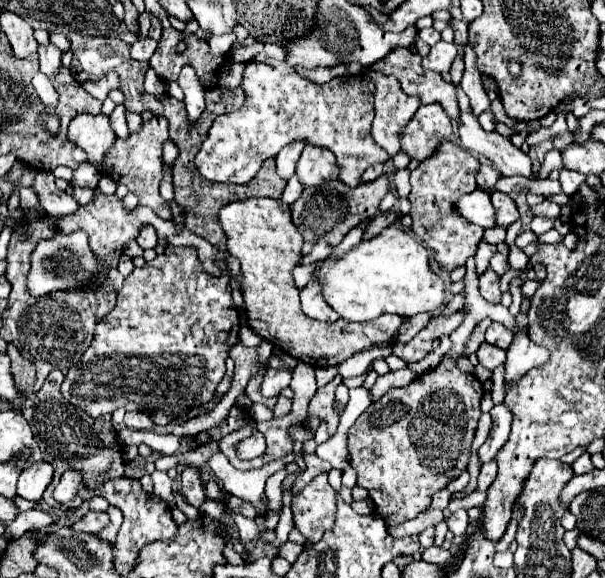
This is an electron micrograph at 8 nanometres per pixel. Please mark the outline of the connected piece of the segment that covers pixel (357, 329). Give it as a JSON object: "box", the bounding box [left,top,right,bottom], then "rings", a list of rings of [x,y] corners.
{"box":[219,197,407,367],"rings":[[[265,197],[235,201],[219,211],[219,221],[227,235],[227,251],[241,261],[245,279],[241,291],[249,325],[257,335],[271,341],[283,353],[313,367],[339,365],[359,351],[379,343],[391,343],[397,337],[399,327],[407,321],[407,317],[401,315],[381,315],[369,323],[349,323],[345,319],[329,323],[305,317],[301,311],[299,289],[293,281],[293,269],[303,257],[303,237],[293,225],[291,205]]]}

